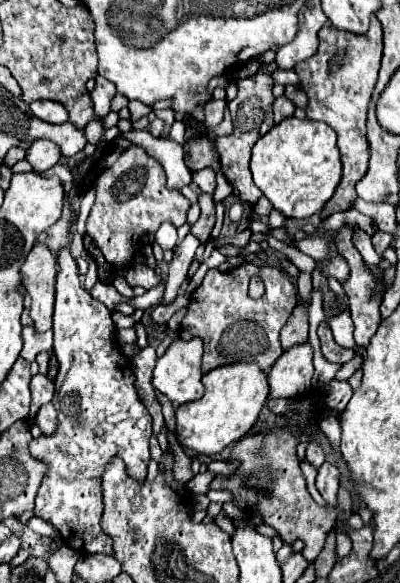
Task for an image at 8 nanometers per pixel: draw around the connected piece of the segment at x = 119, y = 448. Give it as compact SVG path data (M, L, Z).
M70 247L58 251L56 259L60 271L56 275L54 355L60 367L52 405L58 411L58 425L50 437L38 437L30 443L34 457L48 467L36 495L34 513L50 523L68 547L82 555L106 553L114 557L112 537L102 529L102 473L114 457L120 457L134 481L142 483L146 479L152 417L138 399L132 361L116 341L110 309L82 287Z

